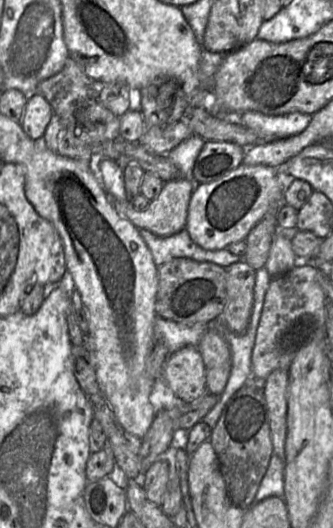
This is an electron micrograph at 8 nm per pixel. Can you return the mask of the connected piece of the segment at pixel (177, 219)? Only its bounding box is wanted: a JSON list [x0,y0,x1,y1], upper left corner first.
[111,179,195,237]

